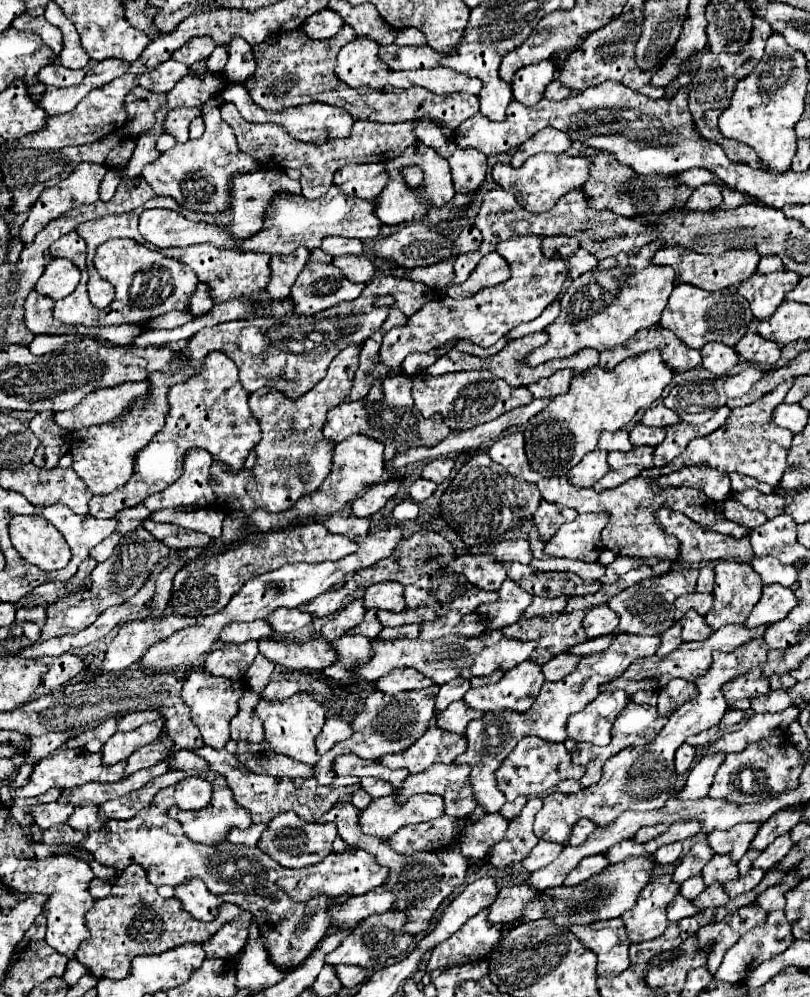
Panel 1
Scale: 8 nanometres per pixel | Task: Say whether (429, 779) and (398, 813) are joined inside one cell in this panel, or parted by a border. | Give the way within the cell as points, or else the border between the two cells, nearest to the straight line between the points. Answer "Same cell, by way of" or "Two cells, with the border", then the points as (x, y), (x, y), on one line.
Two cells, with the border (397, 791), (397, 793), (399, 794), (399, 803), (404, 803), (410, 796), (415, 796), (416, 794), (439, 794), (444, 799), (445, 813)

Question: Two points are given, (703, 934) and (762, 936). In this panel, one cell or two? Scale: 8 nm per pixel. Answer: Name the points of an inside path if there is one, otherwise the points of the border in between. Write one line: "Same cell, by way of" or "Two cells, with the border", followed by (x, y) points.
Two cells, with the border (714, 976), (722, 963), (724, 954), (734, 944), (737, 944), (738, 940), (746, 932), (766, 924), (767, 913)

